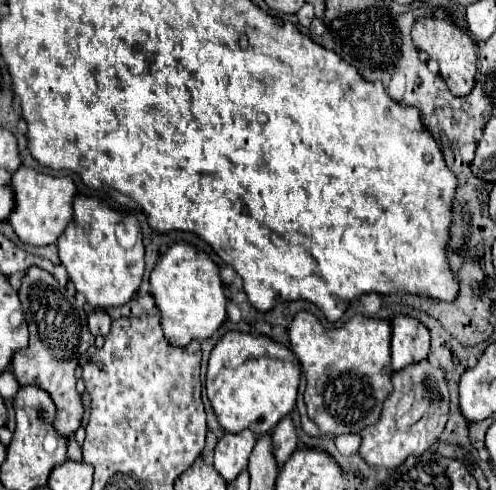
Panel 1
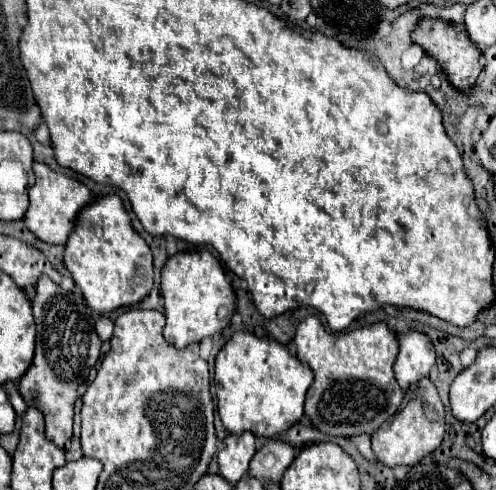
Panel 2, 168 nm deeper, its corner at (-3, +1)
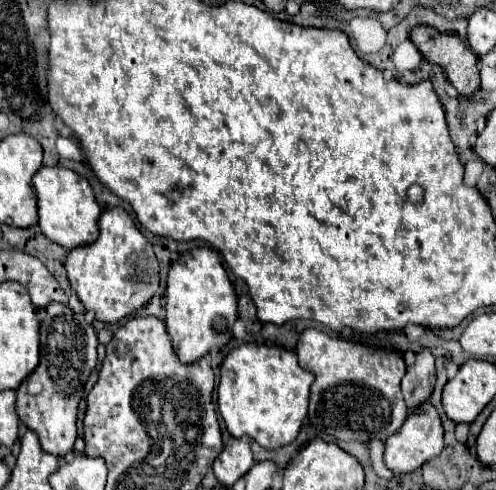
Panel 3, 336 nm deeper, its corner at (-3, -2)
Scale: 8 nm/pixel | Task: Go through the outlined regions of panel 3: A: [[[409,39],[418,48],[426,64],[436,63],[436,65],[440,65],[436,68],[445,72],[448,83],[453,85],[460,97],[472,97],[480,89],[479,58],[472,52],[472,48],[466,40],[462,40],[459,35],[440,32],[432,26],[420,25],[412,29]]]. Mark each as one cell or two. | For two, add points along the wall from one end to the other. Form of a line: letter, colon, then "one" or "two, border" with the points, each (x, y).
A: one

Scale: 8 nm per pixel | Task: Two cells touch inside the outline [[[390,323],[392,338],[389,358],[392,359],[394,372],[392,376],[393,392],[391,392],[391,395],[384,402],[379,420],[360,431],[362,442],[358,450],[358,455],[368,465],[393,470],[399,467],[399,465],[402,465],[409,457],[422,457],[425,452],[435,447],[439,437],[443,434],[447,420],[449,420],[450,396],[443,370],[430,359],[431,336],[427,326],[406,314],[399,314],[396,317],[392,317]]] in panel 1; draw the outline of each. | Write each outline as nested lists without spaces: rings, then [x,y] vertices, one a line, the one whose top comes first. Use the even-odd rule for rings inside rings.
[[[406,314],[390,319],[392,338],[389,358],[393,372],[399,372],[414,363],[430,359],[429,329]]]
[[[431,359],[414,363],[399,372],[394,372],[392,384],[393,392],[384,402],[379,420],[360,431],[362,442],[358,450],[358,455],[368,465],[375,466],[376,468],[385,467],[388,470],[399,467],[411,456],[422,457],[425,452],[435,447],[439,437],[443,434],[447,420],[449,420],[450,405],[449,389],[445,382],[444,372]]]

